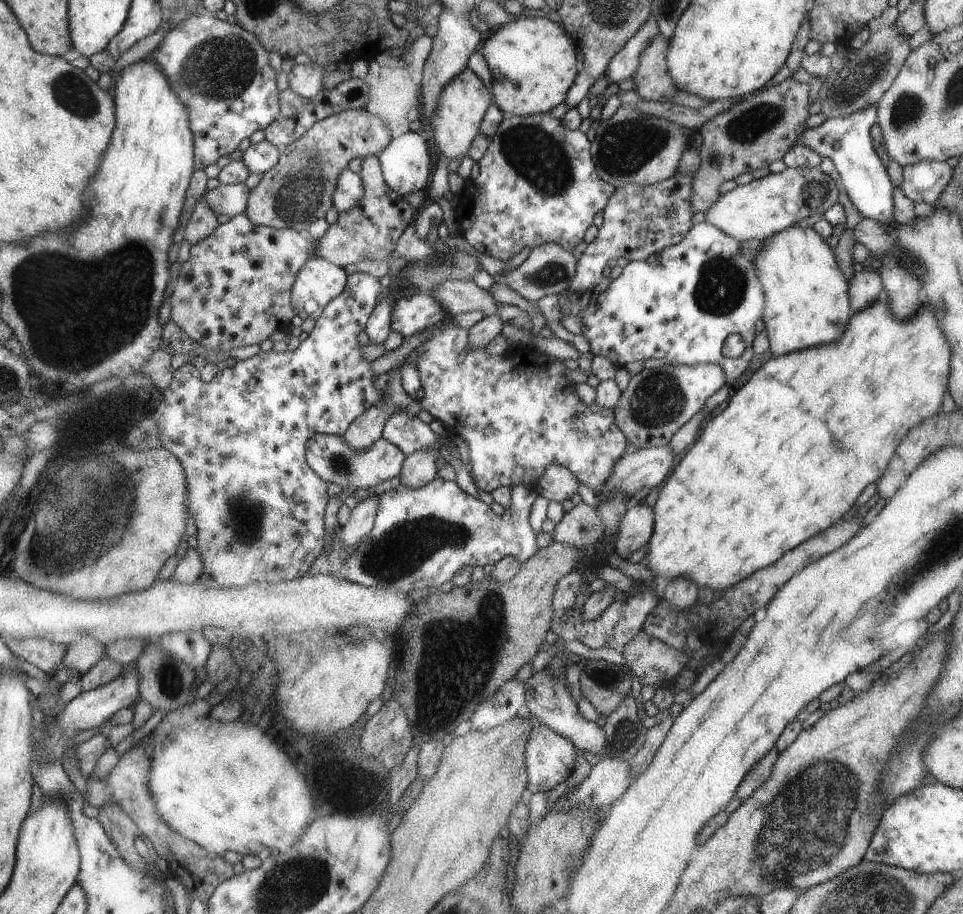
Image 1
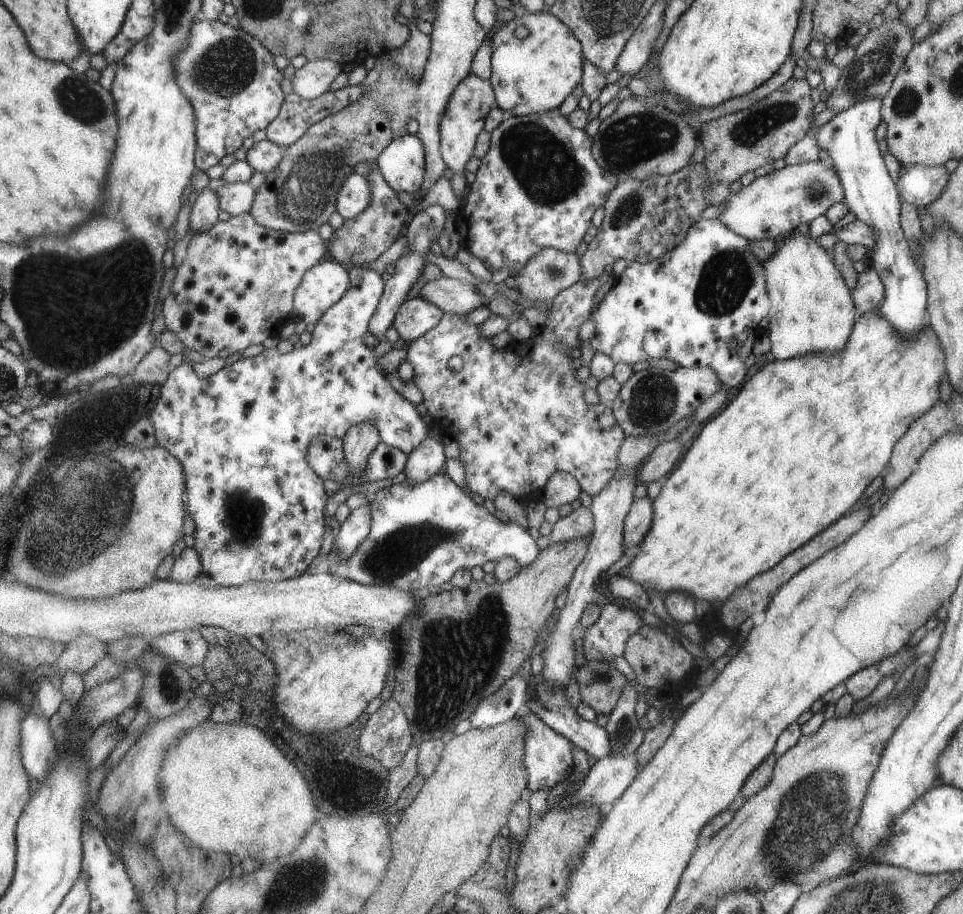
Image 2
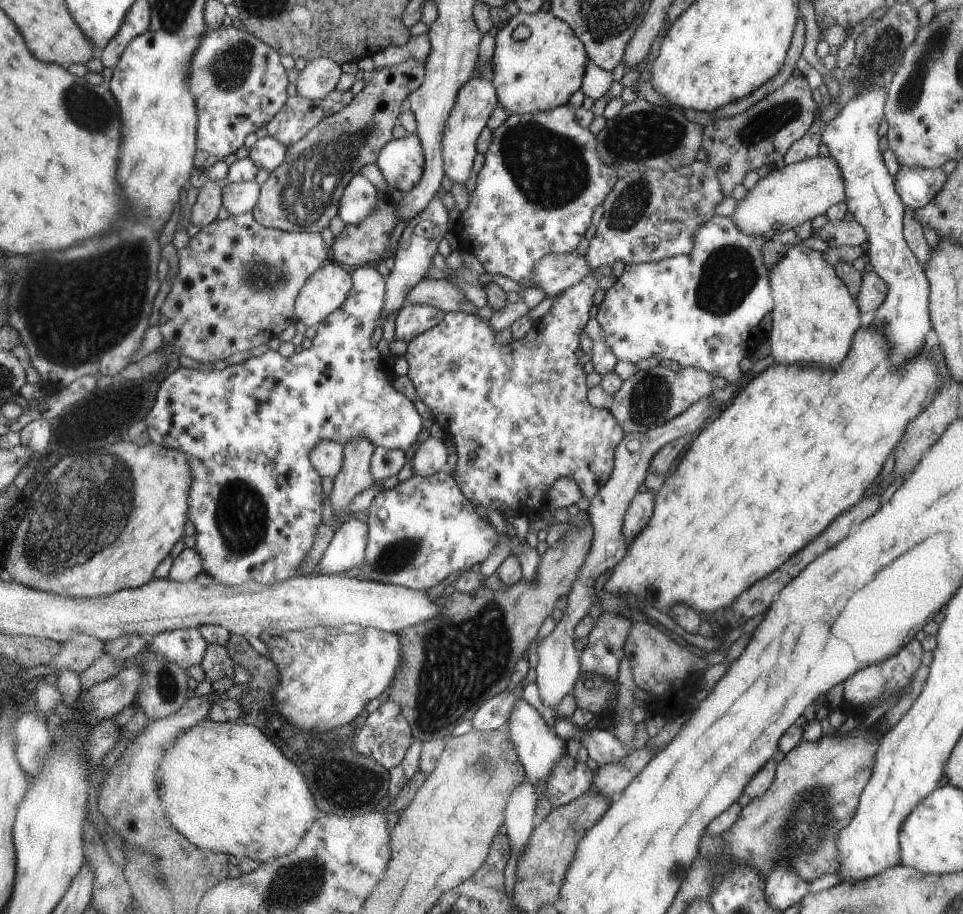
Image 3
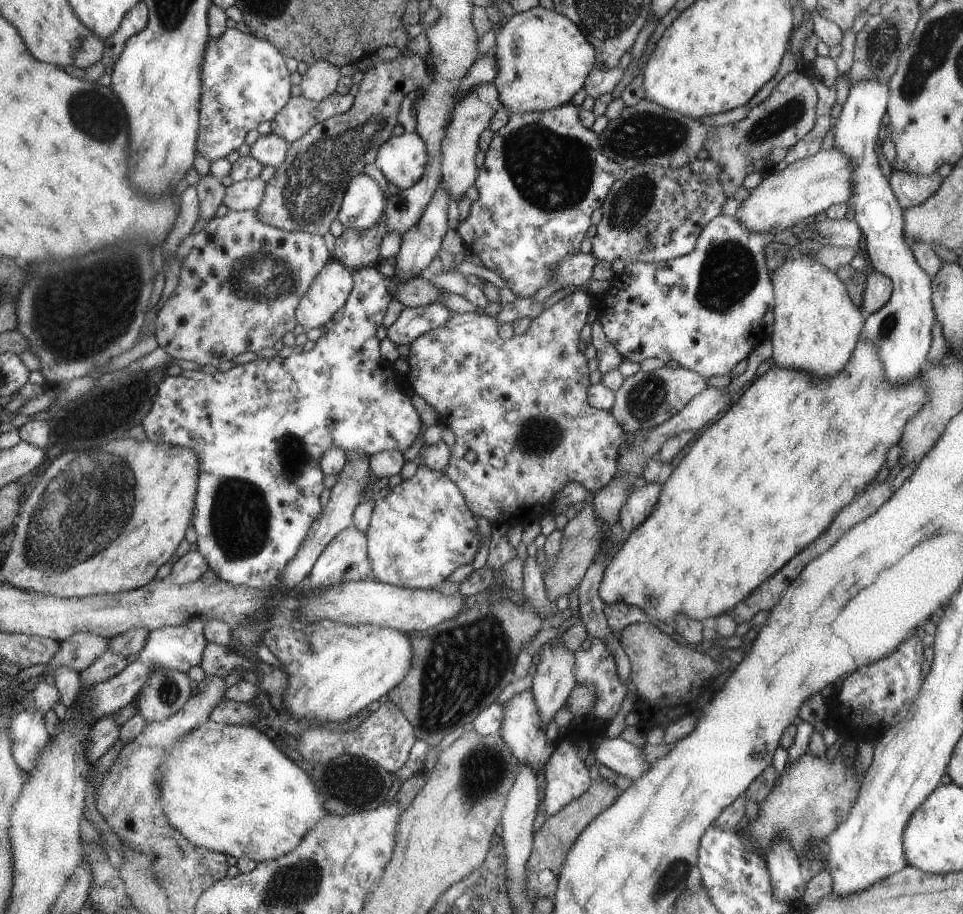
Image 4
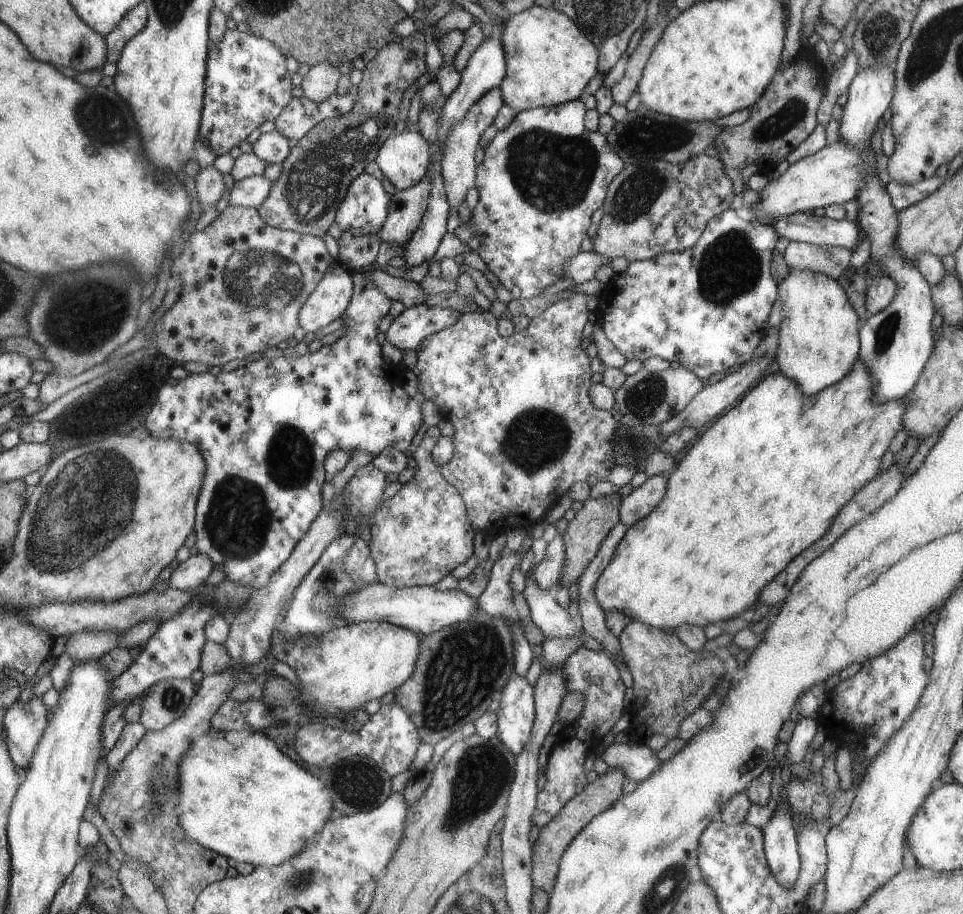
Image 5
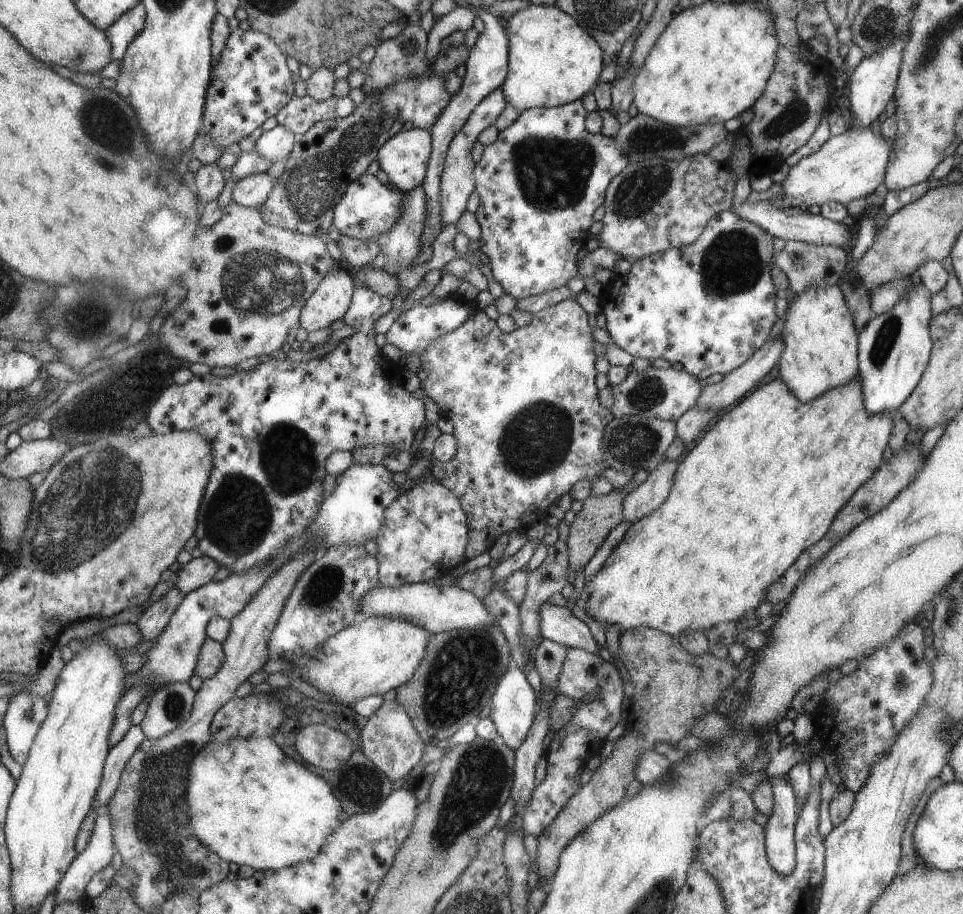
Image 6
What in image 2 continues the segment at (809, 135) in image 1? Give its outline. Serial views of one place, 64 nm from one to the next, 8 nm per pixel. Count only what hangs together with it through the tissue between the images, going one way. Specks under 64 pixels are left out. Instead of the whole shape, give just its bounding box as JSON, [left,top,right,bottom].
[815,98,930,340]

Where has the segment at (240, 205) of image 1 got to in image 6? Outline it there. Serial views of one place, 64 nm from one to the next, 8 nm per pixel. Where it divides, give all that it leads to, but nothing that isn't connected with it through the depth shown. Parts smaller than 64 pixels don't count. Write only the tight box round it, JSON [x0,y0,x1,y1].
[230,171,277,208]

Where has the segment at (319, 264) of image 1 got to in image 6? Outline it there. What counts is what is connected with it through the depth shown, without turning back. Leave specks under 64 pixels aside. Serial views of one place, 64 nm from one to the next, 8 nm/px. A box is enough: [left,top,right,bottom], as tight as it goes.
[300,267,353,332]

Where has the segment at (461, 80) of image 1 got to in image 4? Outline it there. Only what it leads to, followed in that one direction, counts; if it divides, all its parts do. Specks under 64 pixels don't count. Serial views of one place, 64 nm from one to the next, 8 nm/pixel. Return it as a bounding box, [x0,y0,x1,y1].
[442,83,500,201]

